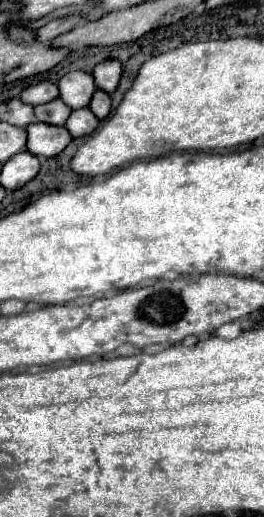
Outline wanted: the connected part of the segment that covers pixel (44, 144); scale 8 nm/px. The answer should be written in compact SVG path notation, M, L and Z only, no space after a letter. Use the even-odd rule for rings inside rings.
M34 122L28 126L28 152L36 156L58 156L68 144L72 136L64 126L52 126Z

